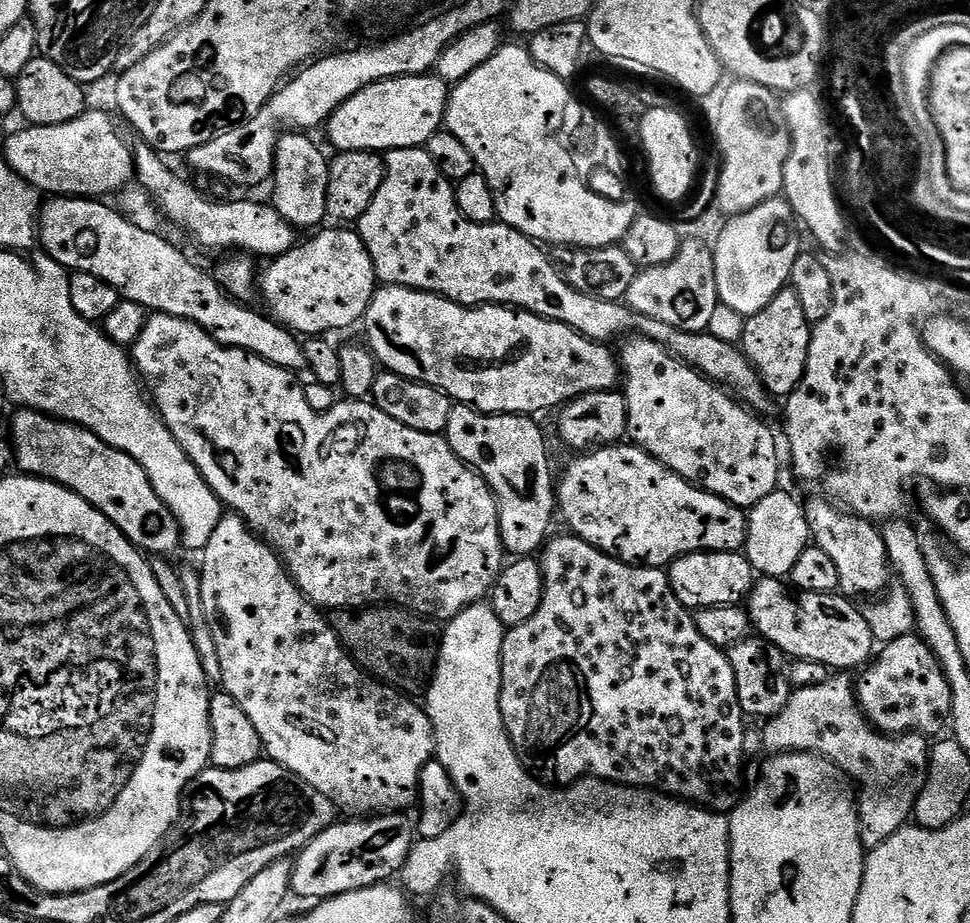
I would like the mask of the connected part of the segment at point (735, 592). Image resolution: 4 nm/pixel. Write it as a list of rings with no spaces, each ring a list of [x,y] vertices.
[[[691,552],[673,560],[667,574],[678,602],[682,602],[689,610],[727,604],[739,605],[754,585],[752,564],[747,555],[740,552]]]

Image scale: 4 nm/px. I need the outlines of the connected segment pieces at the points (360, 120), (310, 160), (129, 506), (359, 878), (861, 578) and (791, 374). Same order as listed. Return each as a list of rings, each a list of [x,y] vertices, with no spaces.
[[[407,76],[406,78],[390,78],[378,82],[374,86],[366,86],[354,98],[350,98],[326,122],[328,140],[336,152],[375,152],[387,154],[395,148],[419,148],[427,145],[428,140],[436,132],[441,131],[444,122],[444,111],[448,105],[450,88],[439,76]]]
[[[288,130],[276,137],[276,157],[270,177],[270,184],[276,187],[270,197],[272,207],[297,230],[315,229],[323,225],[323,220],[328,216],[326,190],[330,160],[327,155],[324,157],[323,150],[308,136],[311,135],[300,130]]]
[[[21,407],[17,412],[20,413],[12,420],[10,443],[14,449],[15,467],[21,473],[38,476],[41,480],[52,480],[55,484],[61,484],[63,488],[86,498],[90,506],[106,514],[106,518],[110,518],[110,522],[114,522],[114,526],[118,526],[118,530],[126,534],[128,541],[145,554],[168,558],[173,555],[171,552],[176,547],[181,547],[182,533],[179,522],[174,518],[172,511],[164,505],[162,498],[158,498],[146,470],[142,470],[142,466],[138,466],[138,462],[130,458],[130,454],[102,442],[102,438],[98,438],[89,428],[58,420],[44,412],[35,412],[32,408]]]
[[[376,814],[371,818],[348,818],[348,821],[337,822],[325,832],[318,833],[315,838],[299,849],[292,865],[291,891],[296,892],[308,902],[329,900],[342,892],[353,892],[358,888],[368,888],[371,884],[382,884],[391,881],[399,873],[406,862],[408,851],[414,843],[414,828],[404,814]]]
[[[827,498],[816,499],[820,500],[804,504],[808,530],[815,547],[826,550],[826,555],[833,560],[834,566],[838,566],[839,591],[848,598],[879,597],[889,587],[888,576],[890,580],[890,565],[884,540],[880,537],[880,528],[873,521],[866,520],[863,516],[854,516]]]
[[[786,286],[781,292],[774,294],[770,306],[745,319],[744,332],[738,344],[744,357],[756,369],[756,374],[763,382],[769,397],[786,398],[804,377],[809,339],[810,325],[806,313],[799,305],[794,290]]]

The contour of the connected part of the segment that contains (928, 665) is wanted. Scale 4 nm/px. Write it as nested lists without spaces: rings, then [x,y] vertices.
[[[905,634],[894,638],[894,642],[883,645],[875,659],[860,674],[860,681],[857,679],[854,684],[856,699],[873,728],[885,734],[929,734],[928,732],[940,732],[943,728],[945,731],[952,715],[950,686],[946,682],[946,674],[942,674],[942,666],[934,650],[926,646],[919,634]]]

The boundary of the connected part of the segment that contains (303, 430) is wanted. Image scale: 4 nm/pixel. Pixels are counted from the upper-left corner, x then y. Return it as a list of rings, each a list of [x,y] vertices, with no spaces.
[[[159,314],[149,315],[145,319],[142,334],[138,334],[135,344],[131,345],[130,359],[139,379],[145,385],[153,384],[156,387],[156,393],[151,393],[150,396],[156,411],[164,419],[164,425],[168,427],[170,434],[174,434],[182,450],[186,450],[204,481],[214,490],[221,505],[242,517],[249,528],[278,553],[289,576],[313,604],[324,610],[335,610],[367,608],[391,602],[433,621],[447,622],[453,620],[463,608],[481,603],[491,593],[506,560],[504,545],[500,543],[496,499],[492,497],[492,491],[479,472],[469,468],[462,462],[462,458],[458,458],[458,454],[454,454],[443,435],[410,430],[410,426],[394,422],[390,414],[382,414],[382,410],[378,410],[375,404],[367,399],[344,398],[330,410],[315,412],[310,402],[306,402],[301,381],[296,381],[299,379],[293,373],[278,366],[270,366],[270,362],[249,352],[237,348],[223,348],[217,340],[210,338],[206,329],[198,327],[193,320]]]

